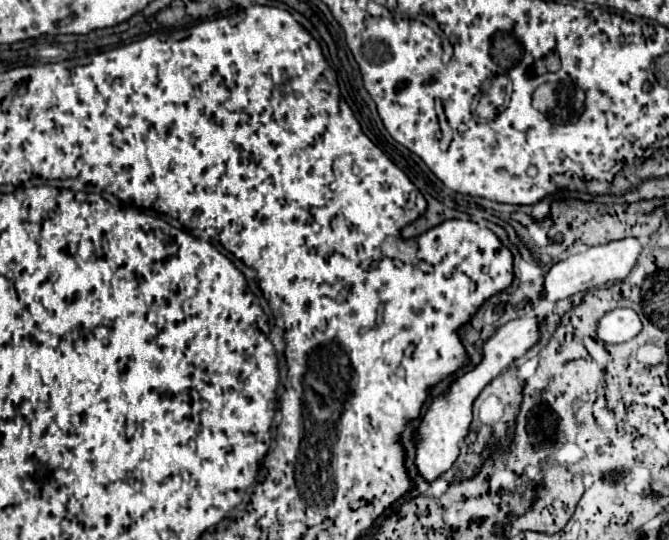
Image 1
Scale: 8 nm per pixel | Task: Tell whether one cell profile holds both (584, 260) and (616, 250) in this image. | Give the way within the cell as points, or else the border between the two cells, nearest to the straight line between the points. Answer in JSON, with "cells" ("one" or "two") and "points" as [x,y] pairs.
{"cells":"one","points":[[600,263]]}

